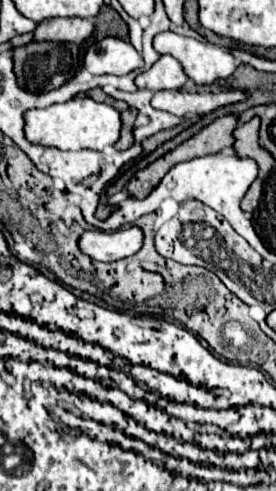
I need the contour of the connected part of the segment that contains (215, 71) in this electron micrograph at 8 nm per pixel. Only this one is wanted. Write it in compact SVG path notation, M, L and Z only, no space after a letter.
M161 32L153 40L153 48L159 54L171 54L187 72L187 78L199 86L213 84L221 78L229 78L237 64L235 58L221 46L199 42L173 32Z

